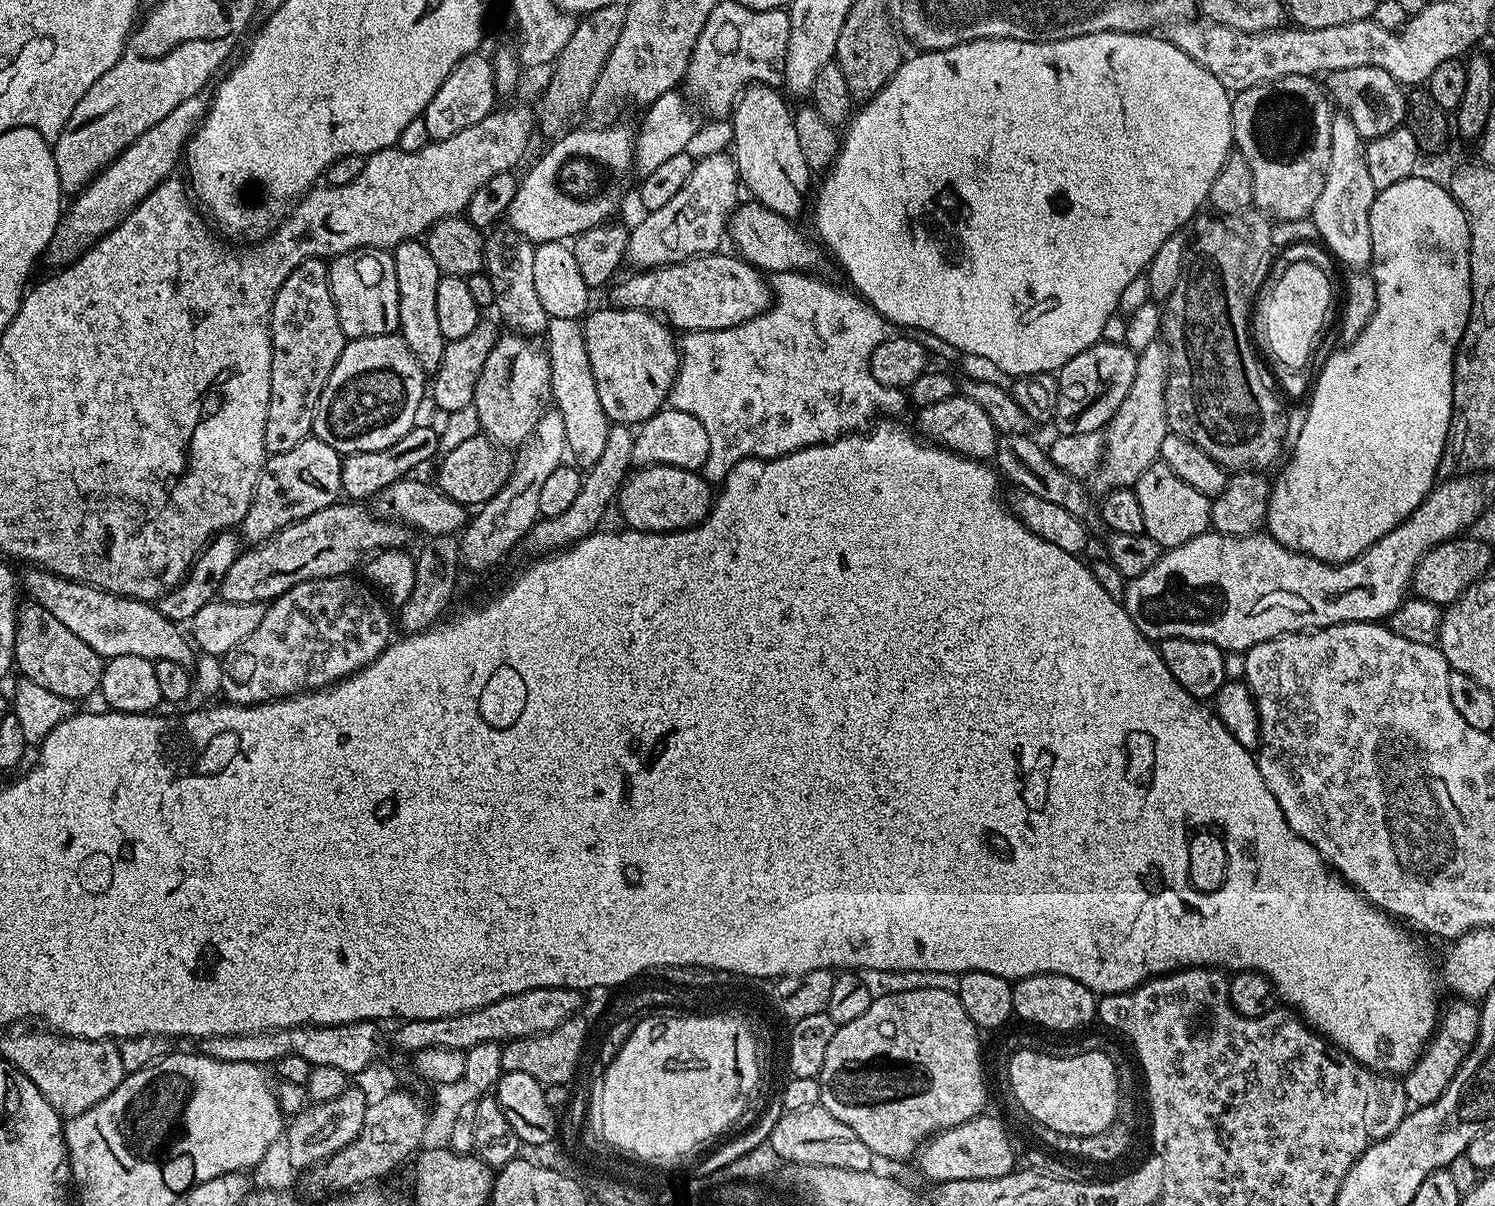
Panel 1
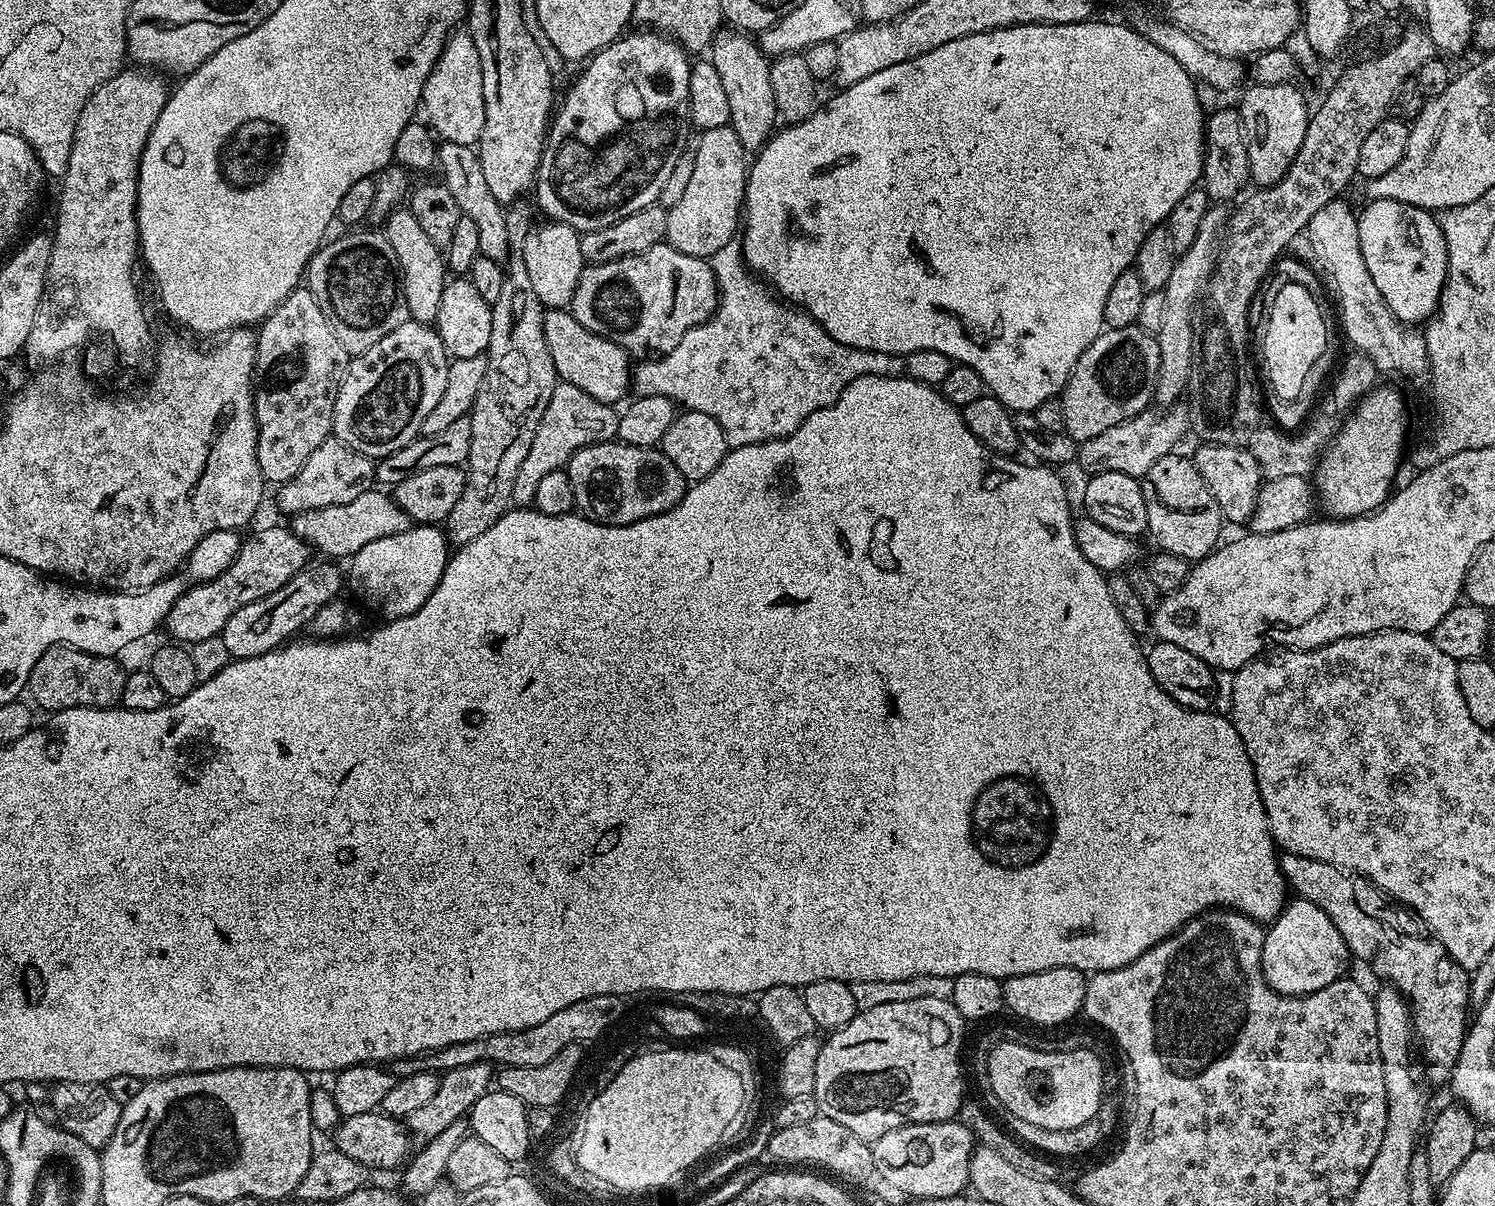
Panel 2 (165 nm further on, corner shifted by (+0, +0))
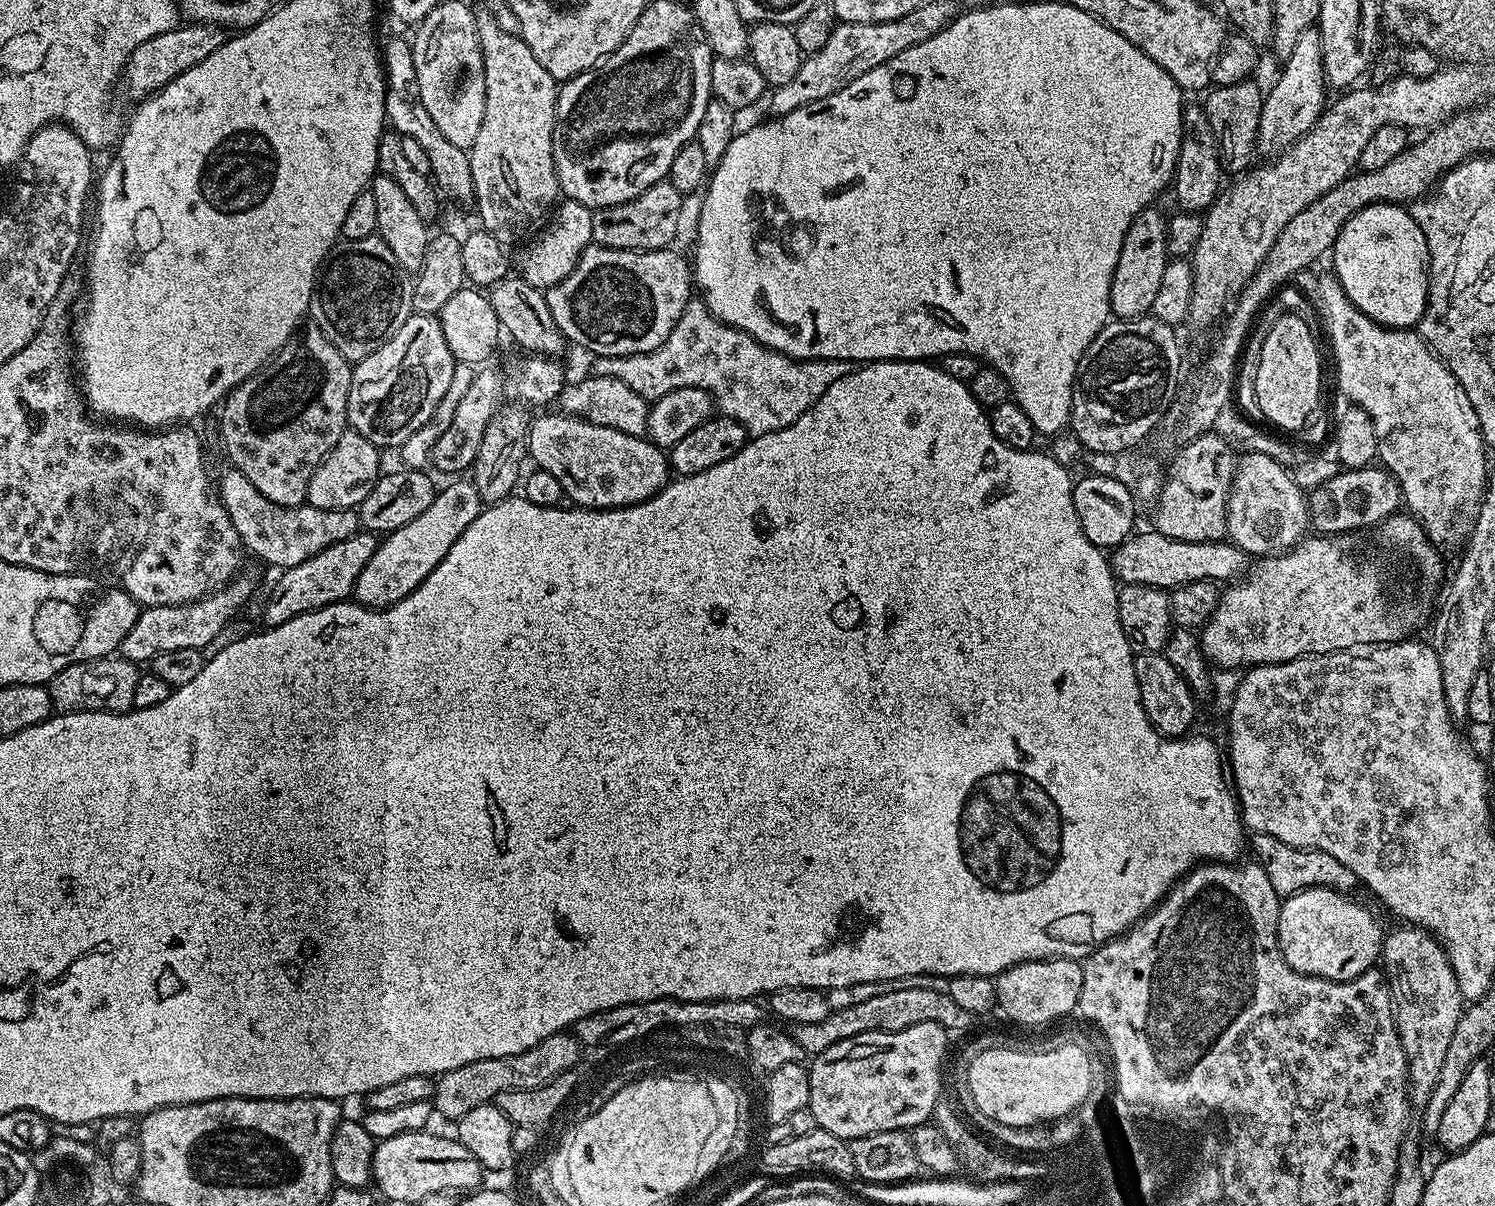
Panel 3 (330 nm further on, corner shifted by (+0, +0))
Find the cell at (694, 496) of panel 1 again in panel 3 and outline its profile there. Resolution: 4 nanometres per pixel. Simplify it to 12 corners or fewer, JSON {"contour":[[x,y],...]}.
{"contour":[[556,410],[528,456],[581,508],[634,506],[670,483],[651,440]]}

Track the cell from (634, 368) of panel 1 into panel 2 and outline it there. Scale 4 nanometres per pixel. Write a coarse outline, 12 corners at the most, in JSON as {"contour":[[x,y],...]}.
{"contour":[[547,309],[544,337],[563,383],[613,406],[630,392],[630,354]]}

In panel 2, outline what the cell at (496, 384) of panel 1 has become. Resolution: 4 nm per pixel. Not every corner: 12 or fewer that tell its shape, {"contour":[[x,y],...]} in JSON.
{"contour":[[531,199],[506,208],[486,378],[470,419],[449,545],[509,511],[558,382],[522,246]]}

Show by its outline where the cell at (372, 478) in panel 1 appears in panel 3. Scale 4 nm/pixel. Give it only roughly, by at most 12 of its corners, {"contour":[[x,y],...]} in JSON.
{"contour":[[528,354],[509,376],[484,366],[430,461],[464,474],[509,397],[559,401],[561,361]]}

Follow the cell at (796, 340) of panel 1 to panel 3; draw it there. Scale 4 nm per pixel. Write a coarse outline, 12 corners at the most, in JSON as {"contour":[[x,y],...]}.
{"contour":[[700,298],[653,352],[595,375],[649,402],[712,395],[749,437],[806,414],[850,360],[795,360]]}

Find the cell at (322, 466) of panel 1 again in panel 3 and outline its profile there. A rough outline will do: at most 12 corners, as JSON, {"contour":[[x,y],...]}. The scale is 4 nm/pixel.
{"contour":[[346,430],[314,470],[307,503],[359,509],[381,449]]}

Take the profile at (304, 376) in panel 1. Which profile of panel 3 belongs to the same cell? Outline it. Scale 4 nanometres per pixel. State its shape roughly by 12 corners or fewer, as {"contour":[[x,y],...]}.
{"contour":[[305,323],[223,401],[228,464],[299,508],[353,365]]}

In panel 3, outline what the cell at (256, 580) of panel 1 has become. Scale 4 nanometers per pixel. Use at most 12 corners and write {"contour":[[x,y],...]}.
{"contour":[[237,575],[200,600],[144,608],[122,638],[140,666],[157,652],[207,649],[252,596]]}

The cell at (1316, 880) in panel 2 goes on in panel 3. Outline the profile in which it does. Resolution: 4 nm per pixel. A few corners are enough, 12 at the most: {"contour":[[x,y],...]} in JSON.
{"contour":[[1251,837],[1281,898],[1307,888],[1353,891],[1356,875],[1317,848]]}

